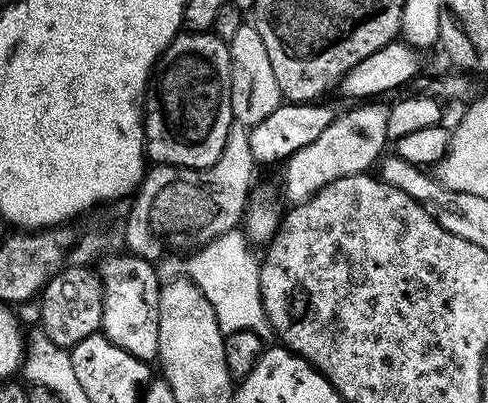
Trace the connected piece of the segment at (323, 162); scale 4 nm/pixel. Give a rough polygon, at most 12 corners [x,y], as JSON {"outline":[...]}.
{"outline":[[389,108],[340,112],[288,157],[283,193],[307,201],[366,173],[388,148]]}

